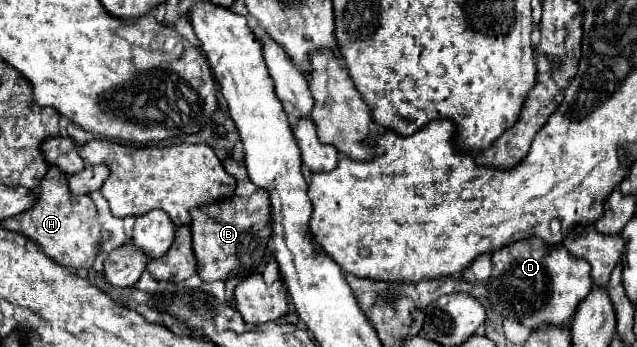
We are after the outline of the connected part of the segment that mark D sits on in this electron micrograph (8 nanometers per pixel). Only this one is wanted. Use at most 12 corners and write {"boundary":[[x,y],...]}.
{"boundary":[[539,237],[493,253],[489,301],[529,329],[569,325],[589,263]]}

